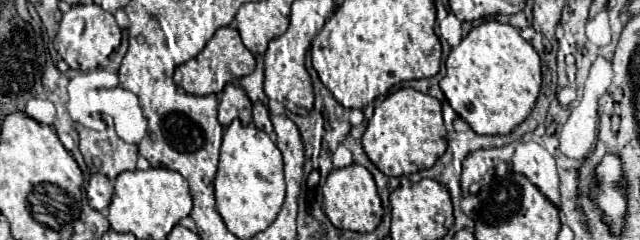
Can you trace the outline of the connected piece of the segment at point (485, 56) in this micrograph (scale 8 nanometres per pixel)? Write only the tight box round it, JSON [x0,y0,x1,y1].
[439,20,541,134]

